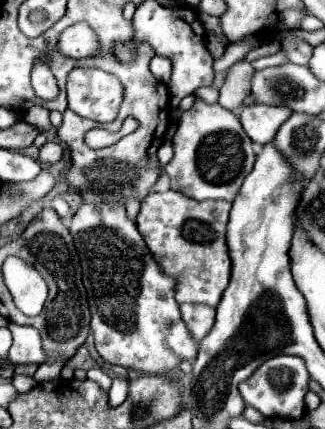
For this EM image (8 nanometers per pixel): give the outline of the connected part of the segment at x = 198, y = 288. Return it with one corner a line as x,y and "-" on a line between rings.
178,191
150,193
136,217
140,235
144,237
162,271
178,277
178,303
206,303
216,307
230,279
230,259
226,247
228,201
194,201

